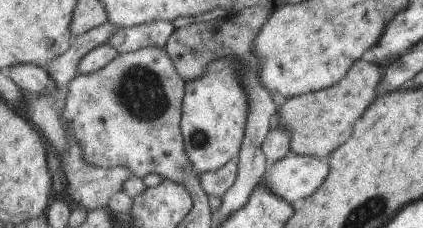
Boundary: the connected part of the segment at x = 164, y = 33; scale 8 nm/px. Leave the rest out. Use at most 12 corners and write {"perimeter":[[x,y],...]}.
{"perimeter":[[152,21],[118,31],[106,45],[120,55],[164,49],[176,23]]}

